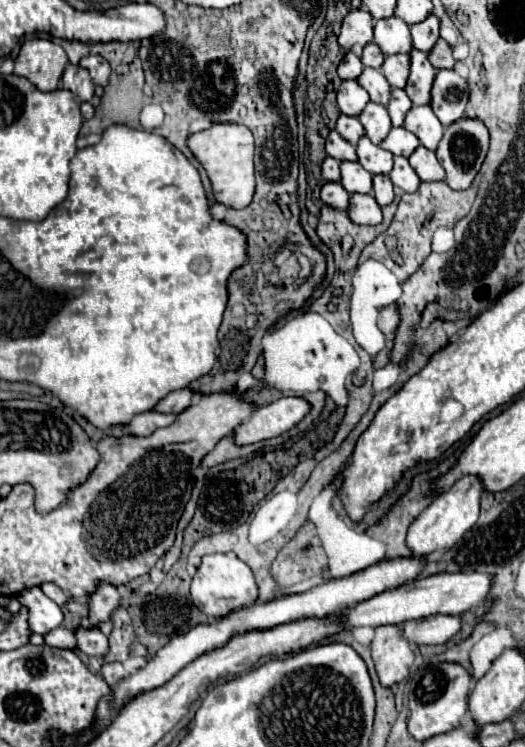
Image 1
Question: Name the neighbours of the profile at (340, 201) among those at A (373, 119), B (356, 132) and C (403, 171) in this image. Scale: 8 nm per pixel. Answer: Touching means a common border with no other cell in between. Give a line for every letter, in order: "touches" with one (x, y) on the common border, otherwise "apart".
A: apart
B: apart
C: apart

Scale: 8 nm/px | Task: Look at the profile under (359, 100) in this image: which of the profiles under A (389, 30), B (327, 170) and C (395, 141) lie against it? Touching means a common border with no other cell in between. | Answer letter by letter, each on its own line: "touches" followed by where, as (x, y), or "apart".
A: apart
B: apart
C: apart

